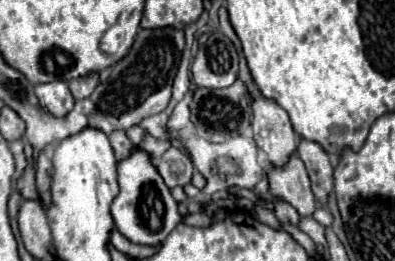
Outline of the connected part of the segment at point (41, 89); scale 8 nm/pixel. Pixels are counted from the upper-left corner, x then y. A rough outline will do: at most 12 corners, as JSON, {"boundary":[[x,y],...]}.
{"boundary":[[63,80],[37,84],[41,108],[55,118],[73,110]]}

